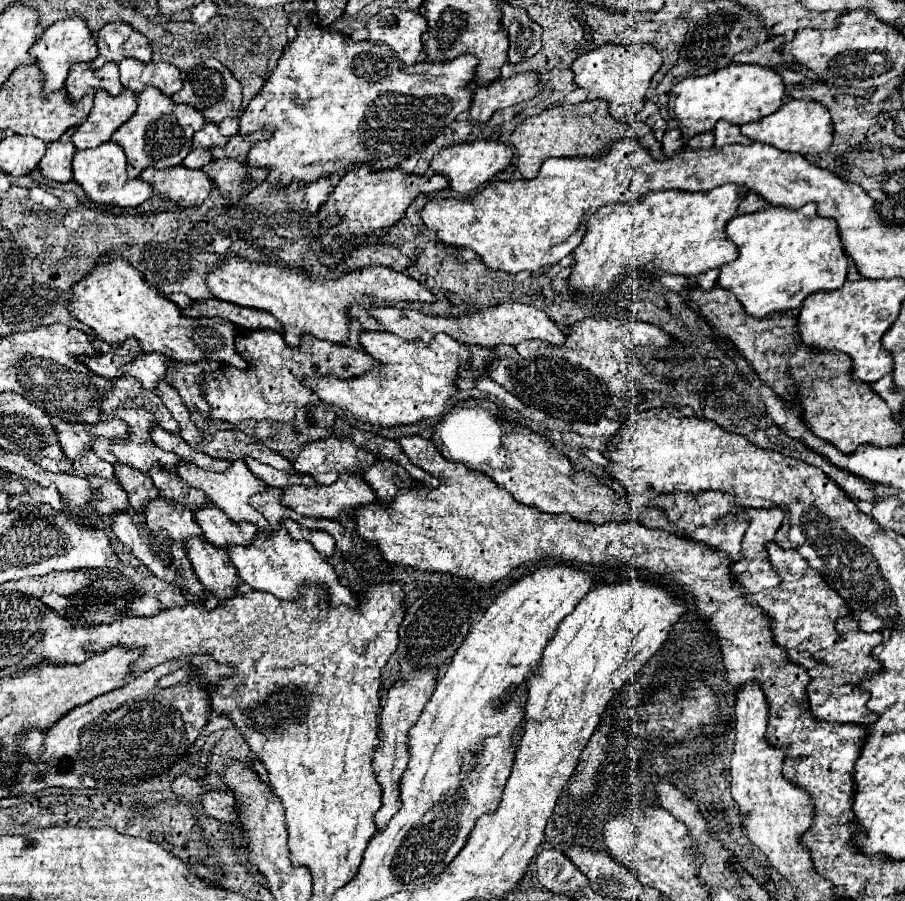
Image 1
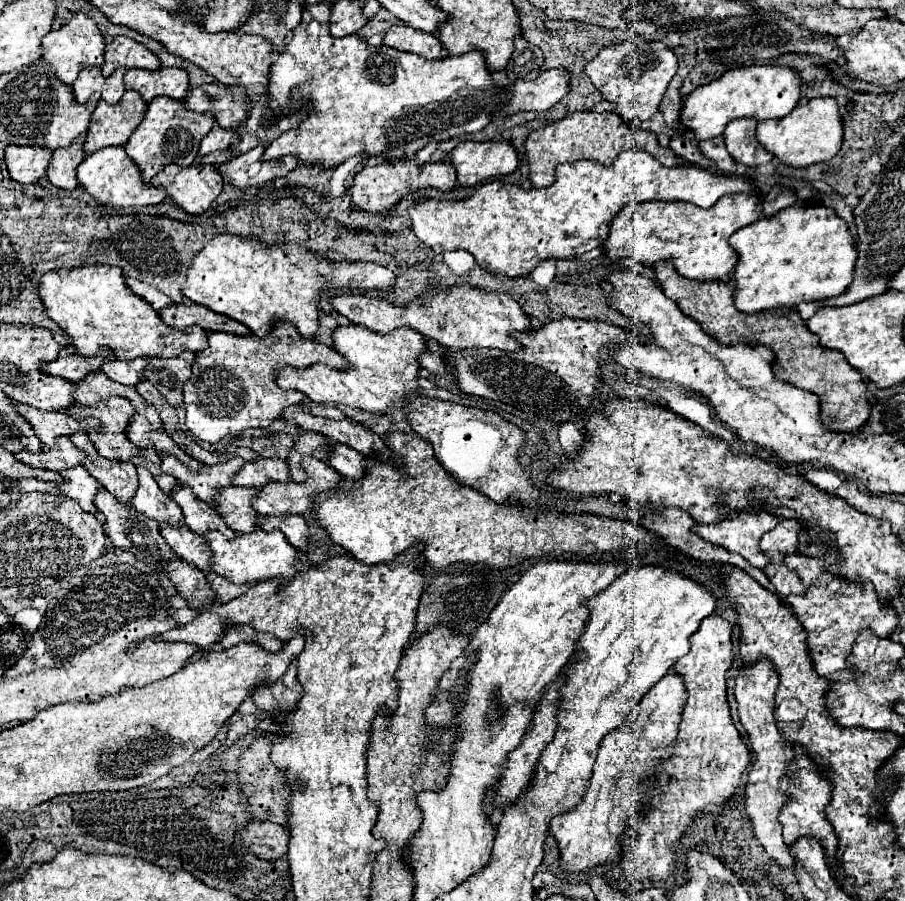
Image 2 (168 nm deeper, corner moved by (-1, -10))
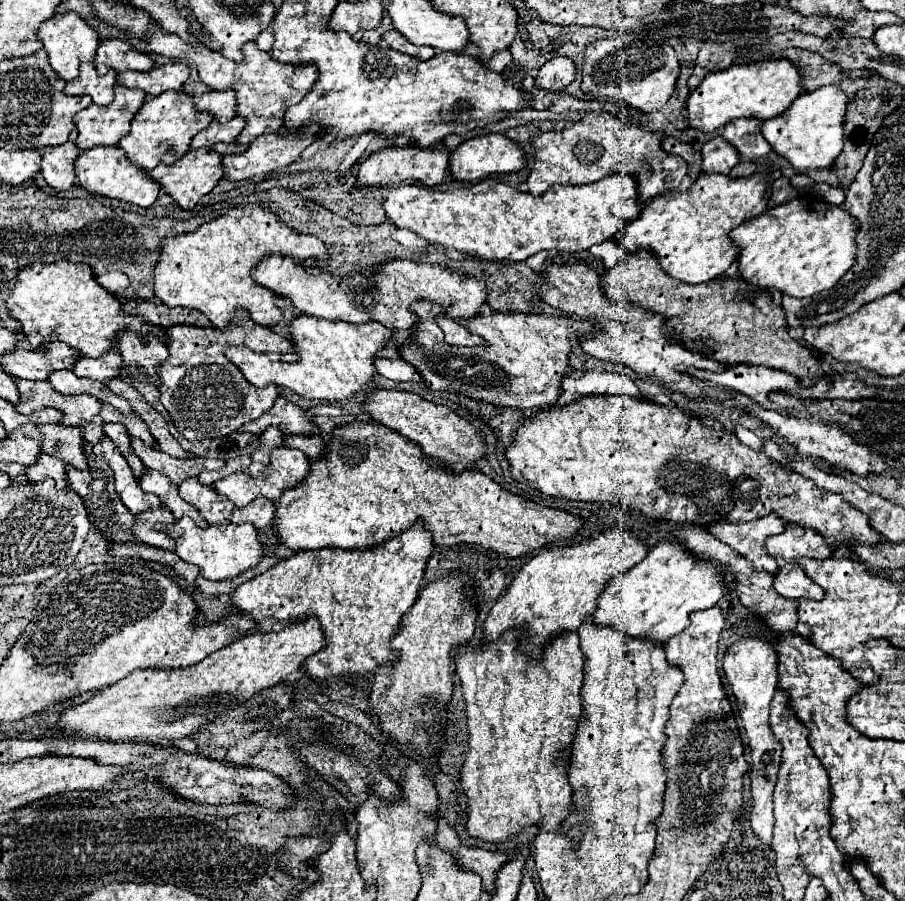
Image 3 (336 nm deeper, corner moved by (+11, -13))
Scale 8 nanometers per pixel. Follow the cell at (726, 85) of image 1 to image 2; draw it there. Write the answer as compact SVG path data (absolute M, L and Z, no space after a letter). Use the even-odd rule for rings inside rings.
M749 66L749 68L733 68L725 72L721 78L711 80L709 84L693 90L683 100L681 122L695 134L697 140L709 140L723 134L727 122L735 118L753 118L757 122L783 118L787 116L799 102L799 76L793 68L783 66Z

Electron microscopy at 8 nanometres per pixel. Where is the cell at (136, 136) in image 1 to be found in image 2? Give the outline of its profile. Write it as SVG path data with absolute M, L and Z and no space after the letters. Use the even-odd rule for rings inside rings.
M159 96L147 104L147 112L143 122L137 126L137 130L131 134L127 144L123 146L127 156L139 166L141 178L145 184L161 172L167 164L177 164L181 168L187 168L195 164L199 142L209 134L215 118L211 114L197 114L191 110L185 110L179 100Z

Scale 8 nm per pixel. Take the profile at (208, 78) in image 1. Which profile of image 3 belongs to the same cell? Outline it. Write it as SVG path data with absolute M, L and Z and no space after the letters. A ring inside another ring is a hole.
M217 91L217 101L215 101L215 119L219 123L227 123L237 115L237 99L235 91Z

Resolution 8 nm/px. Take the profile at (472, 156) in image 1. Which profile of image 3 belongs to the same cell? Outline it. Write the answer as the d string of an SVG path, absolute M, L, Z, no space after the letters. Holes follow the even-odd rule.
M489 133L489 135L479 135L473 139L467 139L453 151L453 155L449 159L451 175L457 181L477 181L477 179L485 179L493 173L513 173L513 171L521 171L525 165L527 165L527 157L525 157L523 147L515 141L511 141L503 133Z

